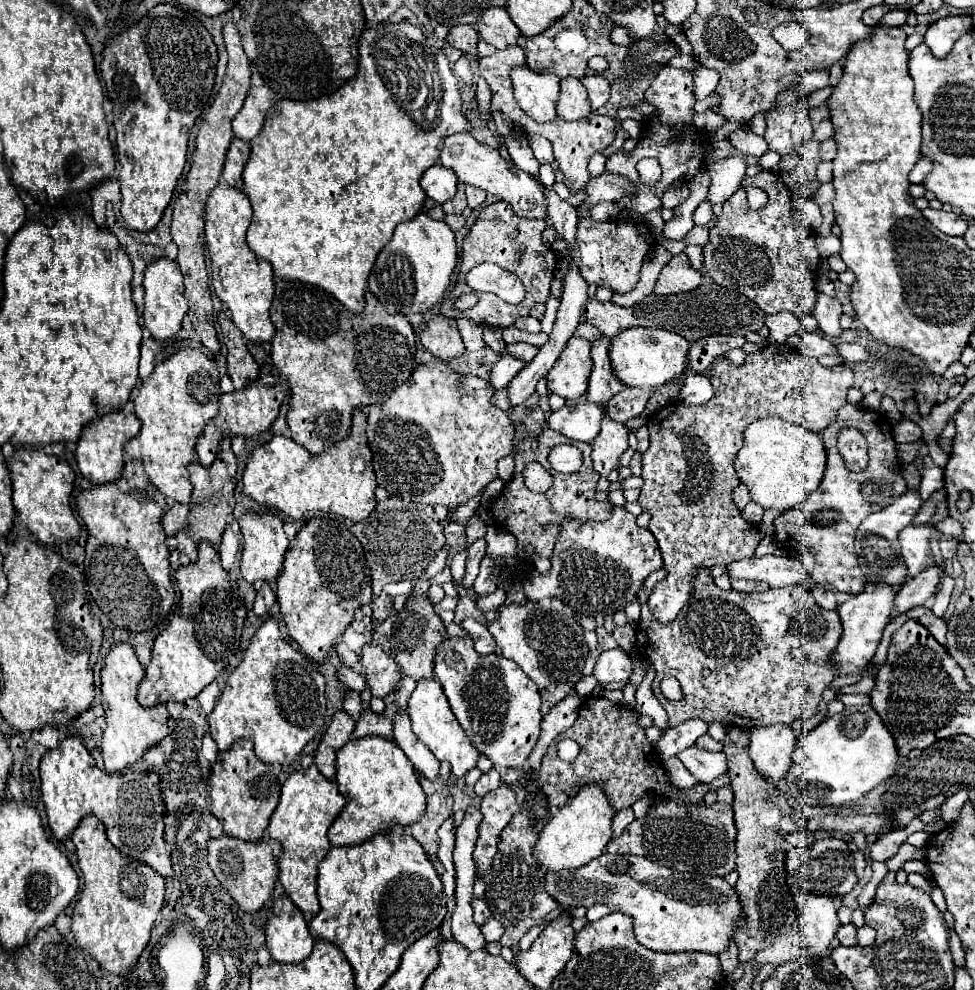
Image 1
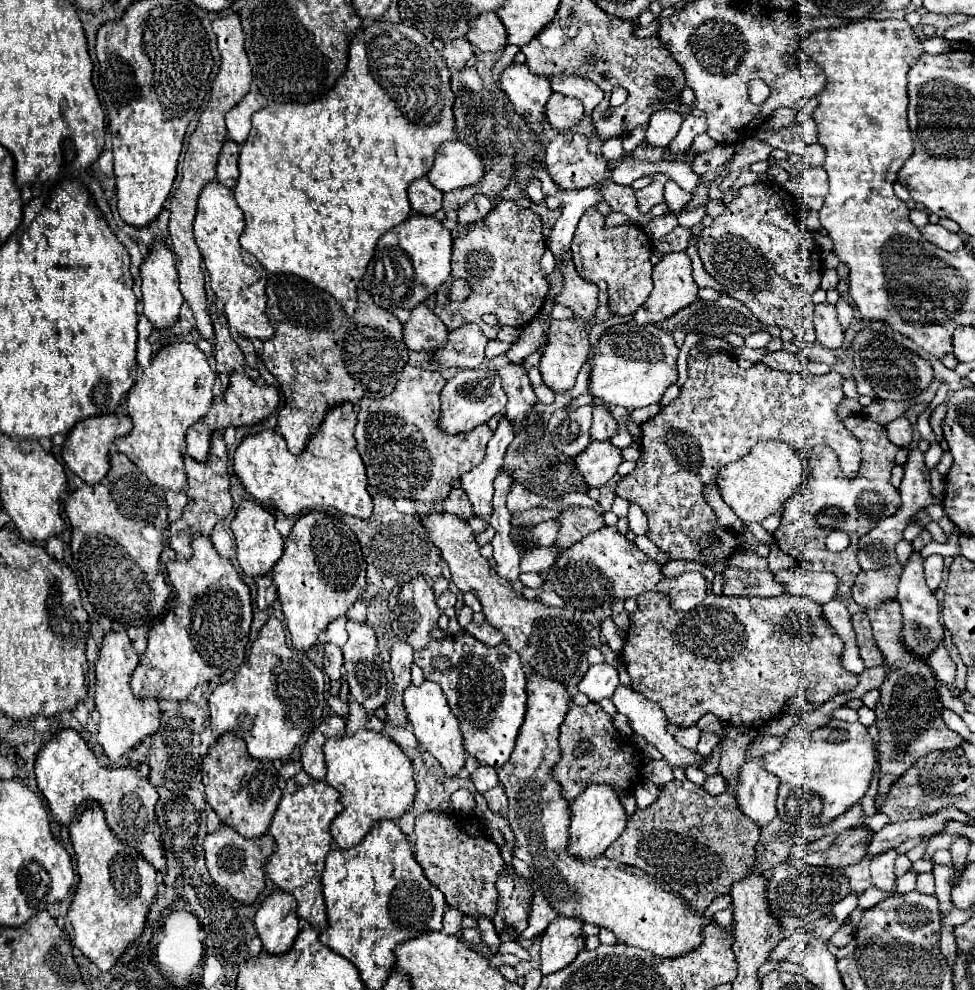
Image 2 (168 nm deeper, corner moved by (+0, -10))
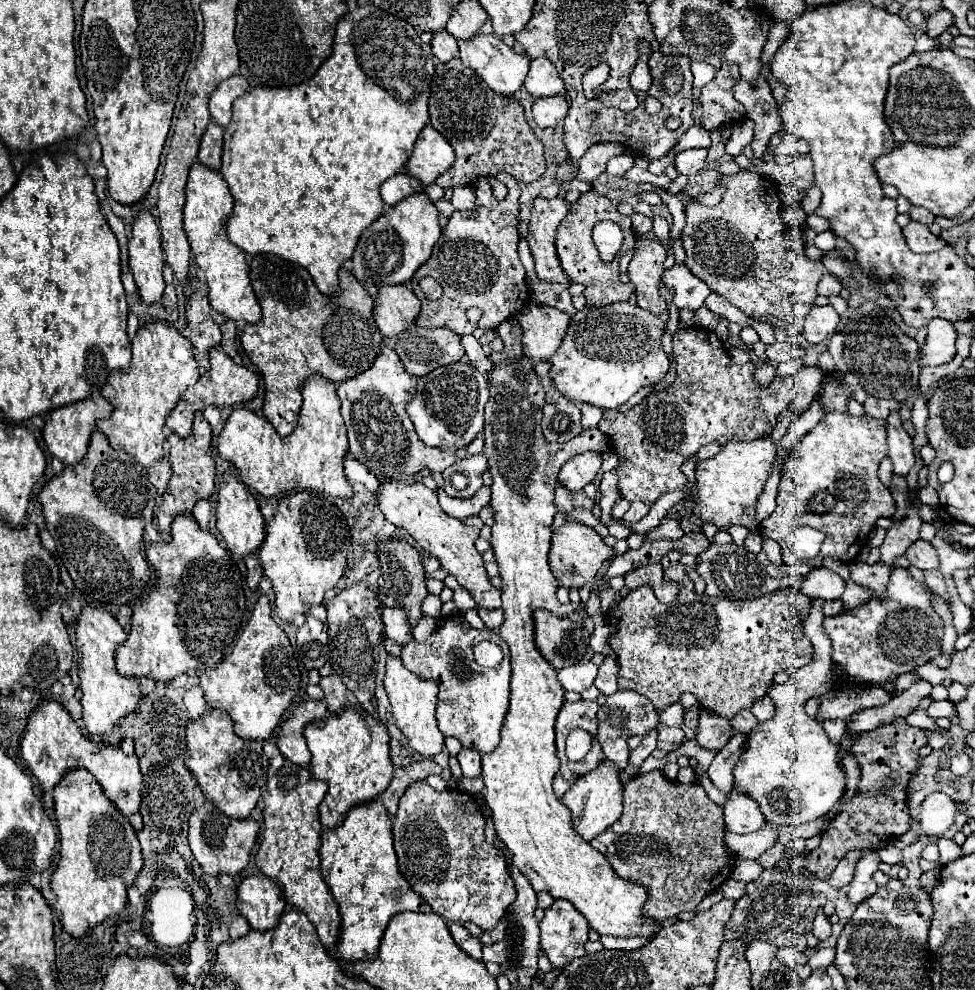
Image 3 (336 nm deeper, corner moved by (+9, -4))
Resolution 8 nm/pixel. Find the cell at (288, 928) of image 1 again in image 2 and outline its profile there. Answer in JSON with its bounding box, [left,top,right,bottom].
[253,890,299,952]

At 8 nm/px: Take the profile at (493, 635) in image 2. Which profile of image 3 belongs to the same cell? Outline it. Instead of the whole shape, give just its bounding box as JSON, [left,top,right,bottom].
[478,608,502,630]

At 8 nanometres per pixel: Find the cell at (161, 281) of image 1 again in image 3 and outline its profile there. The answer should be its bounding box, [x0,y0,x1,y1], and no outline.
[130,210,166,304]

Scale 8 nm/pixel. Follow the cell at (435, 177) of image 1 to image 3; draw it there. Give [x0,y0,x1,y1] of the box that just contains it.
[380,174,424,206]

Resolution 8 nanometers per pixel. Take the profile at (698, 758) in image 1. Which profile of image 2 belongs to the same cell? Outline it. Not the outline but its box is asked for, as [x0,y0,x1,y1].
[611,684,699,766]

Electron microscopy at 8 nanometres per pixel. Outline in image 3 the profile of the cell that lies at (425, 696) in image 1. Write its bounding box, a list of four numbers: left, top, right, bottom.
[384,656,444,758]

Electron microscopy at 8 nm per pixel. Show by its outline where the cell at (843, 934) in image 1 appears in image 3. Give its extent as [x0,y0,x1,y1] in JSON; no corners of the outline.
[812,912,832,940]

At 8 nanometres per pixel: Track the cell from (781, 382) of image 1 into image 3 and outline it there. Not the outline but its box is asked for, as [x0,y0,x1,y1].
[598,326,824,506]

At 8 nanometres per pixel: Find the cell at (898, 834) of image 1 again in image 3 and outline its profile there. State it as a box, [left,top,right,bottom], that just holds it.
[848,852,880,904]

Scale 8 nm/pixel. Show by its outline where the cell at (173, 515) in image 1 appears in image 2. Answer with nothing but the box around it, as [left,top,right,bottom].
[165,490,187,522]

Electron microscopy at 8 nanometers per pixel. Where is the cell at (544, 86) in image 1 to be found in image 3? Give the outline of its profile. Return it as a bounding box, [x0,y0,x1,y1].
[458,34,530,96]

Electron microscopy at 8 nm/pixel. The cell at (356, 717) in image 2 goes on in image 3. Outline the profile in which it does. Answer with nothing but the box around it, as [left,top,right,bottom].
[320,674,350,714]

